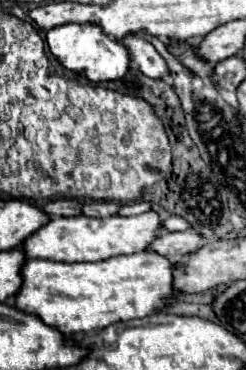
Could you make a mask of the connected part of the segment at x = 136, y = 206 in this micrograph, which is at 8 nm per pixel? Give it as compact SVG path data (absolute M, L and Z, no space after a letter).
M141 200L141 202L131 202L131 204L123 204L121 210L119 210L119 214L123 214L123 216L143 214L143 212L147 212L151 206L153 206L153 204L151 204L151 202L145 202L145 200Z

